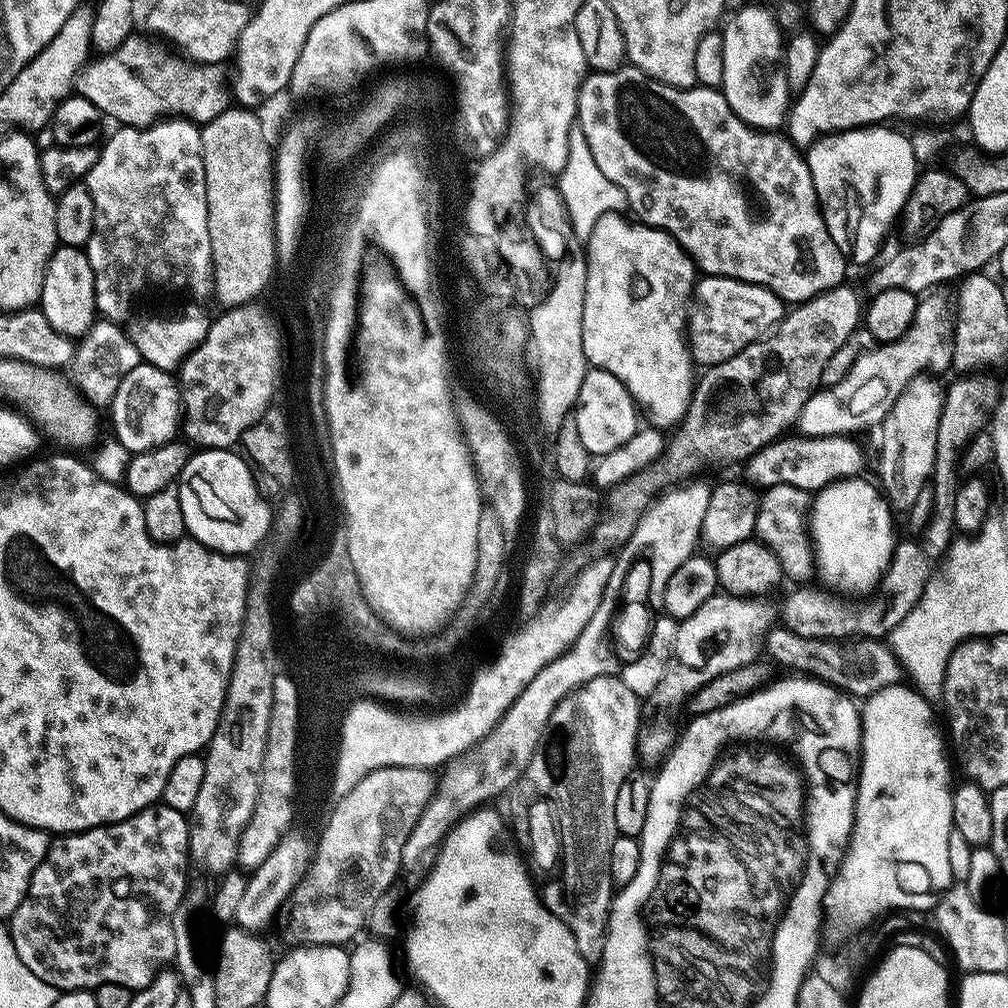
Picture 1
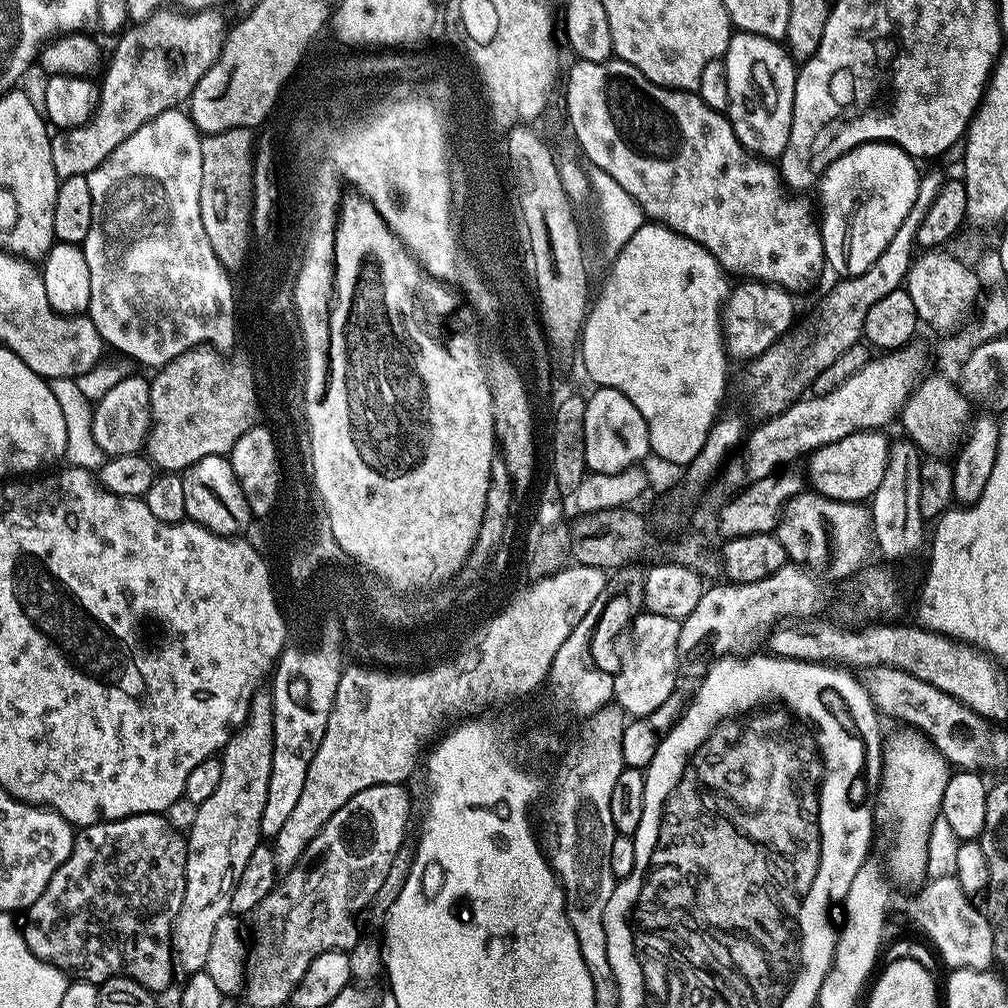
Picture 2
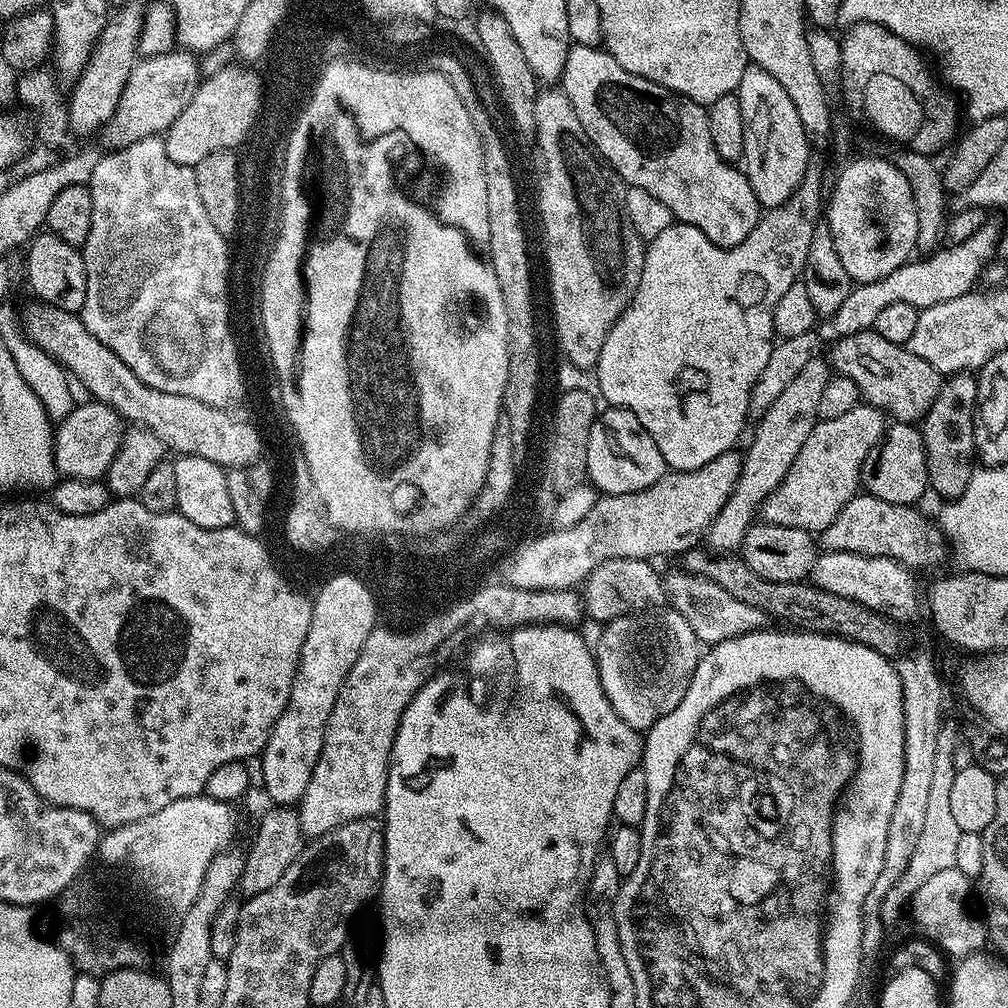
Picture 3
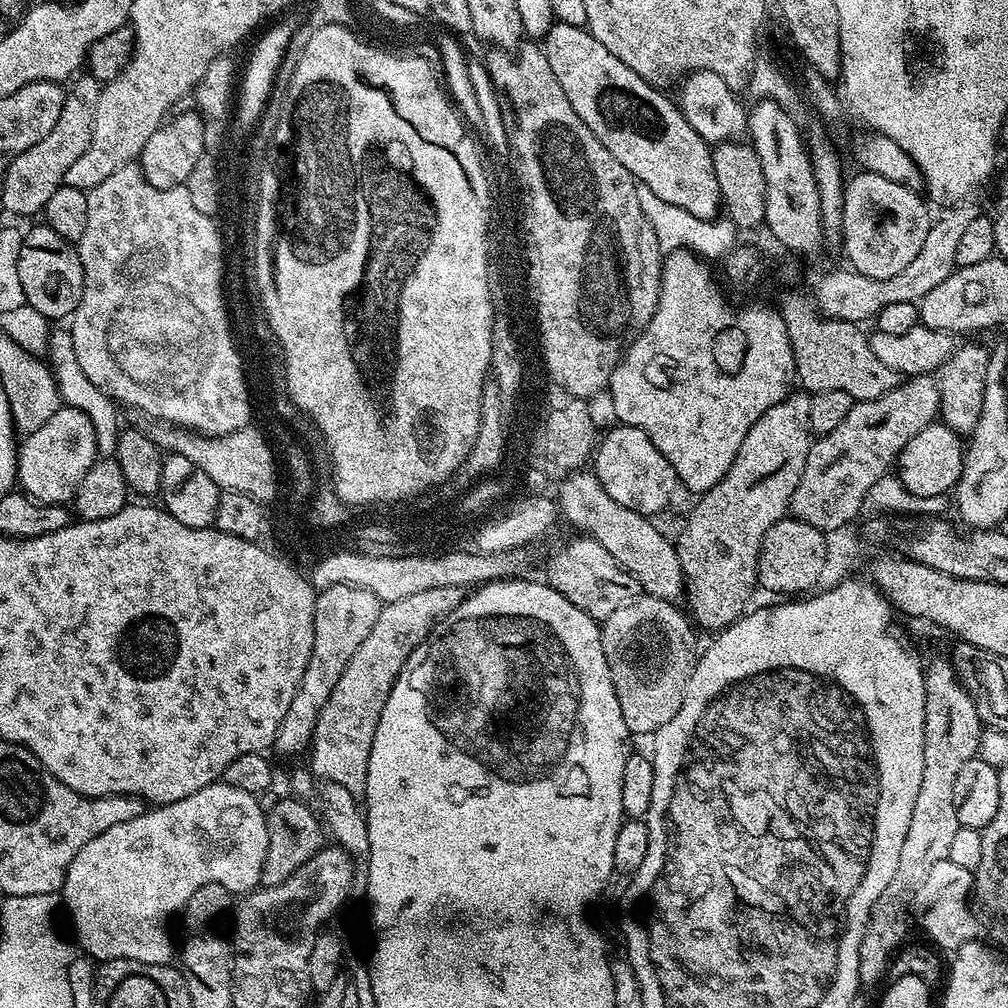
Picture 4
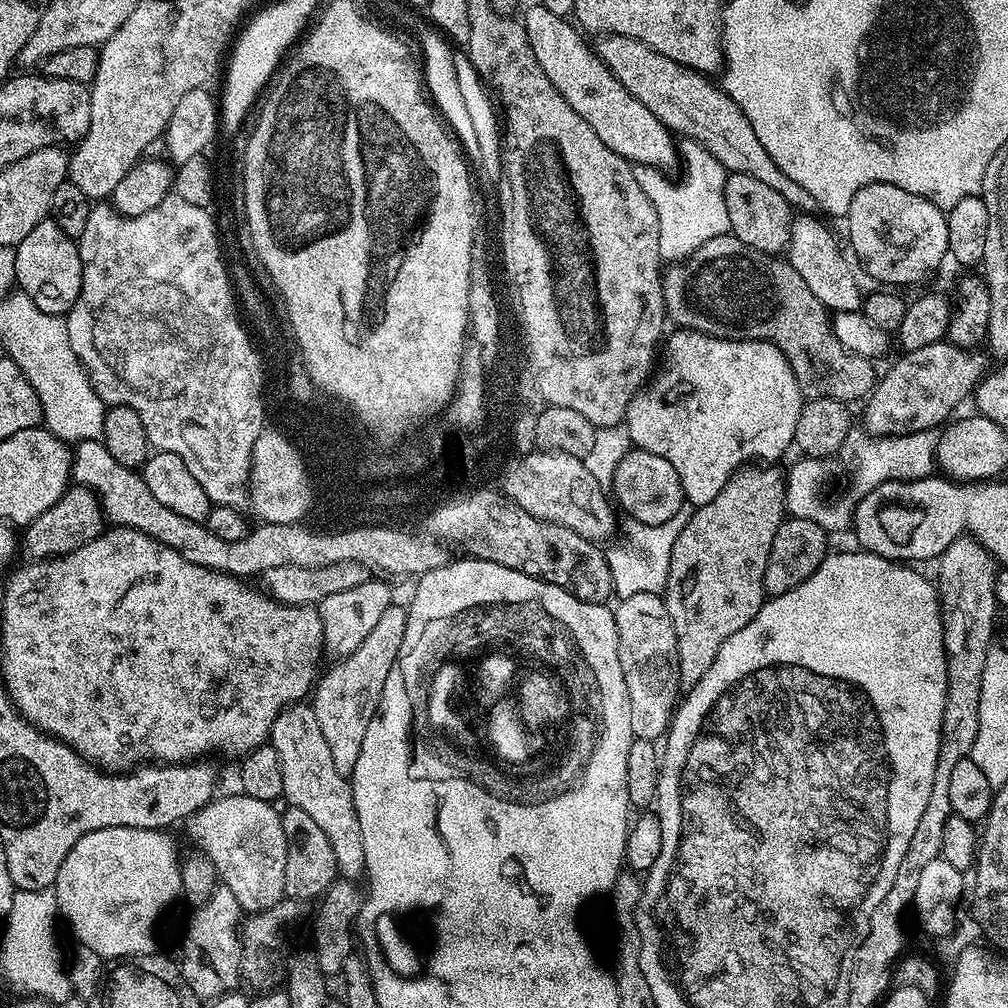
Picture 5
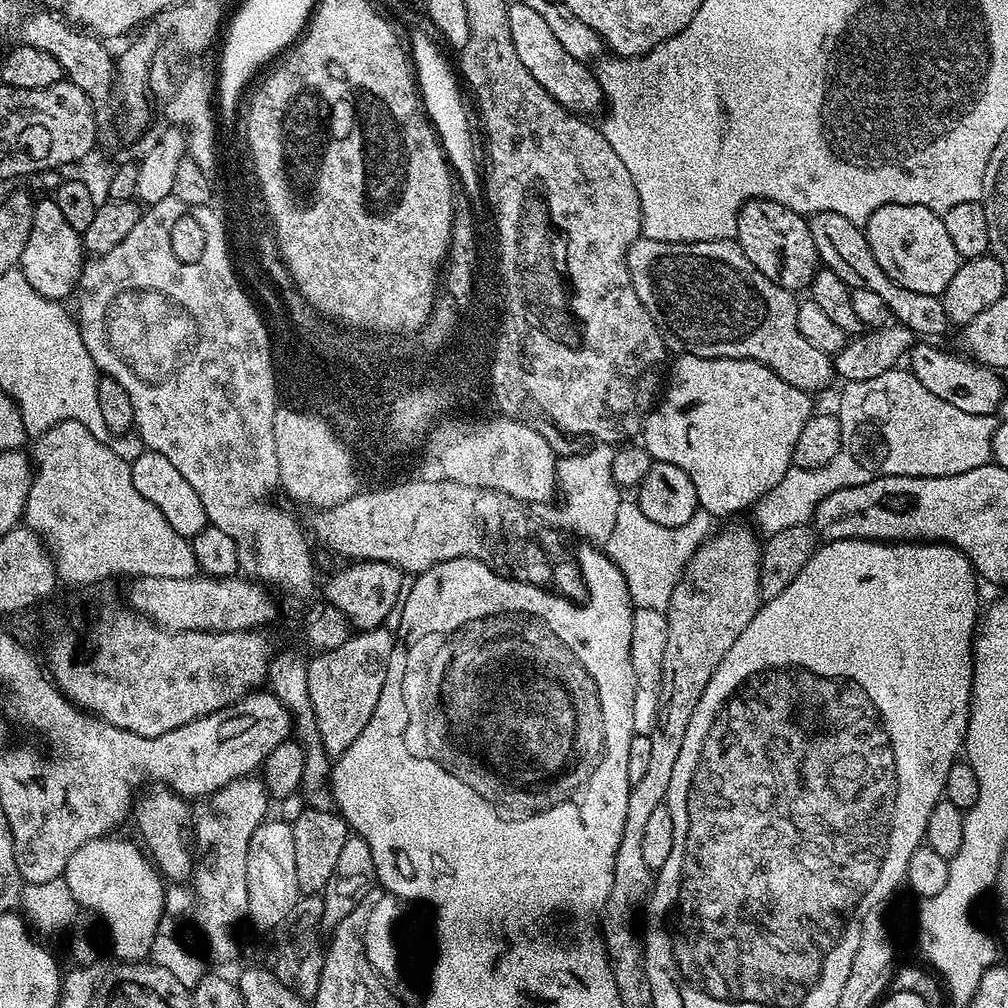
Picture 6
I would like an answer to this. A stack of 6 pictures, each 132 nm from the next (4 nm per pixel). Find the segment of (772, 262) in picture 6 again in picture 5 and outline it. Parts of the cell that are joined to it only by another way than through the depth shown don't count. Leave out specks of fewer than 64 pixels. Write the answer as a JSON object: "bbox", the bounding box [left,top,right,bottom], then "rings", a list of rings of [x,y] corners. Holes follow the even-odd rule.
{"bbox":[724,172,794,257],"rings":[[[728,172],[724,178],[724,197],[728,232],[731,235],[768,256],[779,257],[787,249],[794,209],[786,202],[786,198],[782,198],[782,194],[778,194],[778,190],[766,186],[766,182],[758,178],[750,178],[750,174]]]}

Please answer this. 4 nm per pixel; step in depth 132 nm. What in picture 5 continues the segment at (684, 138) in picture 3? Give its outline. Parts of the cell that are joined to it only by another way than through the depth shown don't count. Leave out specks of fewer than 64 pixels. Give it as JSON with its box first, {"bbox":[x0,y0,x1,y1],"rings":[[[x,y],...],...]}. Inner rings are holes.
{"bbox":[522,2,678,174],"rings":[[[532,2],[522,15],[522,23],[526,38],[530,38],[530,50],[534,50],[538,66],[546,70],[546,78],[550,78],[566,102],[570,102],[570,106],[590,122],[590,130],[594,130],[610,150],[633,165],[645,164],[665,174],[671,173],[675,164],[677,167],[678,144],[676,148],[673,133],[657,116],[650,114],[650,110],[646,110],[646,106],[642,106],[642,102],[638,102],[638,98],[634,98],[634,94],[630,94],[614,74],[610,74],[590,44],[583,40],[585,37],[565,17],[550,14],[546,6]]]}

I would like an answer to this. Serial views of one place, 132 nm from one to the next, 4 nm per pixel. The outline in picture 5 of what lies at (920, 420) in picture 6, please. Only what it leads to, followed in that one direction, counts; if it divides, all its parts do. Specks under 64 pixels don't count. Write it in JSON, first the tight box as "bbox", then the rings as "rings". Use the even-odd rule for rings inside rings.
{"bbox":[784,426,936,534],"rings":[[[854,426],[838,453],[838,461],[848,471],[848,485],[841,492],[830,495],[828,460],[797,459],[792,469],[787,469],[784,481],[784,506],[791,518],[806,518],[818,522],[829,534],[844,532],[853,527],[856,504],[866,498],[875,487],[891,480],[918,480],[931,477],[936,462],[935,431],[911,432],[901,436],[874,436],[863,427]]]}

